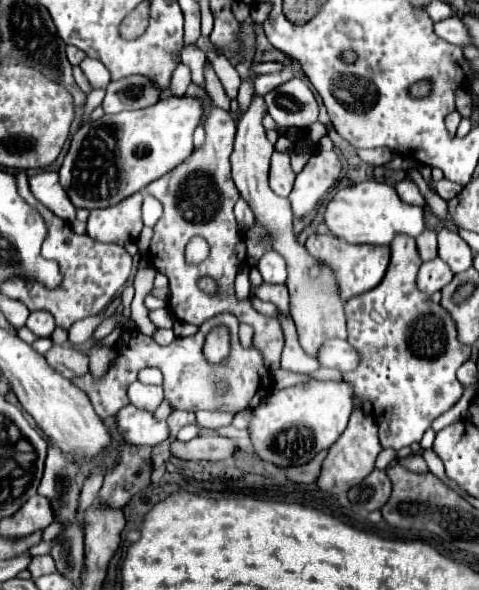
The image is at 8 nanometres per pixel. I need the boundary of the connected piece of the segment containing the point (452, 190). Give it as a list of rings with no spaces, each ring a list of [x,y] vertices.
[[[448,179],[432,181],[430,185],[432,185],[432,189],[434,189],[436,193],[440,193],[440,197],[442,197],[444,201],[452,199],[452,195],[458,195],[458,193],[462,191],[462,185],[458,185],[458,183],[452,183],[452,181],[448,181]]]

